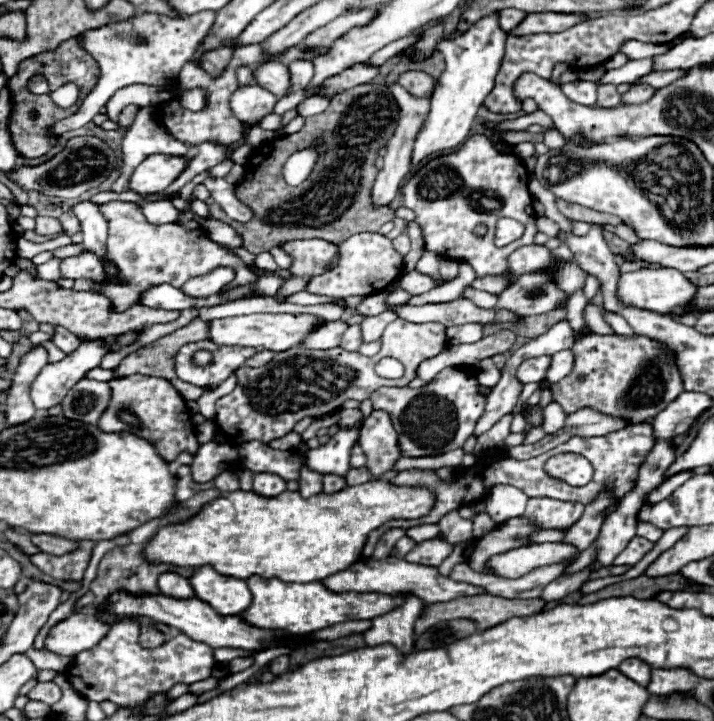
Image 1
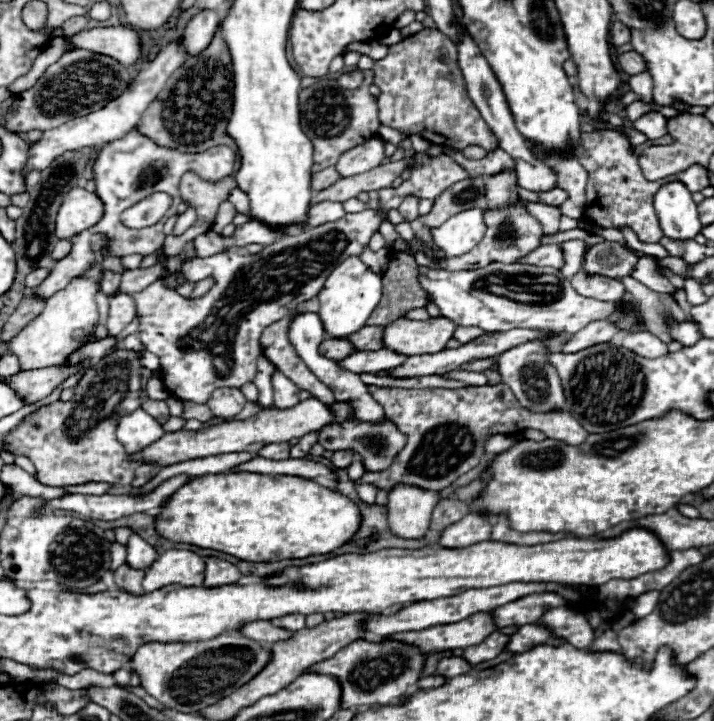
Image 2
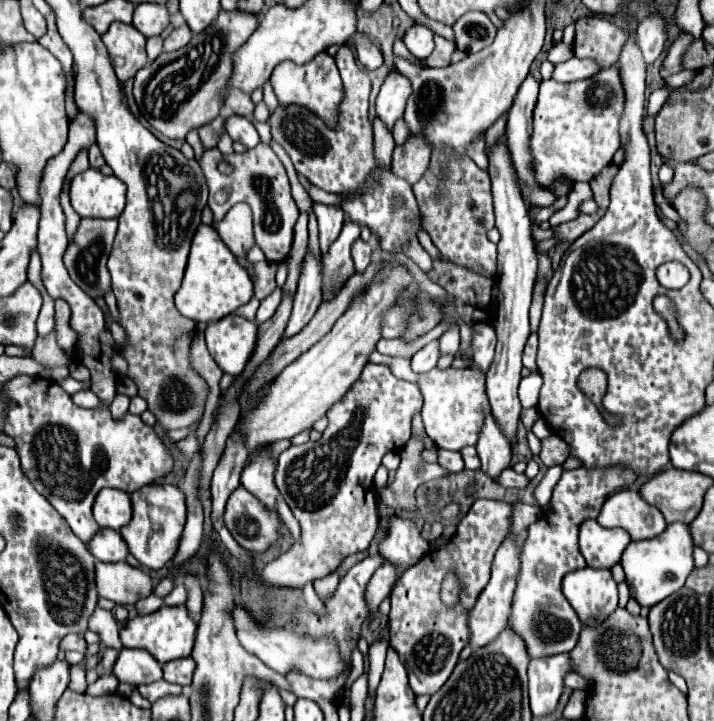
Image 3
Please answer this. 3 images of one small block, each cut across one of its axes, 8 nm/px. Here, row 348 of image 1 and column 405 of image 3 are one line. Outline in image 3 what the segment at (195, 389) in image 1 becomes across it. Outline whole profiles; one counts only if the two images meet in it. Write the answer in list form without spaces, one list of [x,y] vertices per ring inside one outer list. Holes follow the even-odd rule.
[[[410,134],[402,146],[394,146],[392,170],[394,174],[406,178],[410,184],[416,184],[430,162],[430,144],[422,136]]]

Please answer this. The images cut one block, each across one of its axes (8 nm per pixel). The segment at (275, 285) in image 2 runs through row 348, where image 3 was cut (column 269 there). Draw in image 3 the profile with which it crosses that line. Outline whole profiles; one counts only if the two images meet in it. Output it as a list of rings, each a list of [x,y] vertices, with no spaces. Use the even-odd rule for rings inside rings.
[[[258,144],[256,148],[244,152],[244,154],[230,154],[224,156],[218,148],[210,148],[202,154],[200,166],[204,170],[210,198],[208,206],[214,214],[214,222],[222,220],[226,212],[238,204],[246,202],[252,208],[254,214],[254,236],[260,250],[266,254],[270,262],[284,262],[290,254],[292,240],[294,240],[294,224],[298,220],[298,206],[294,204],[294,198],[290,194],[290,182],[286,176],[286,170],[278,156],[272,152],[268,144]],[[228,160],[234,166],[234,172],[230,176],[224,176],[218,172],[218,162]]]

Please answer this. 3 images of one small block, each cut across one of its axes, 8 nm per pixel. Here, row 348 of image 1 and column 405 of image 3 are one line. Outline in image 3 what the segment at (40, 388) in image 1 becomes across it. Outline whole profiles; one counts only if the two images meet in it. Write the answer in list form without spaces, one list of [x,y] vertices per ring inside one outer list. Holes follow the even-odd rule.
[[[392,70],[386,76],[380,88],[380,94],[376,98],[376,114],[388,124],[388,128],[392,128],[394,122],[404,116],[404,106],[410,92],[412,92],[412,86],[408,78],[402,76],[398,70]]]

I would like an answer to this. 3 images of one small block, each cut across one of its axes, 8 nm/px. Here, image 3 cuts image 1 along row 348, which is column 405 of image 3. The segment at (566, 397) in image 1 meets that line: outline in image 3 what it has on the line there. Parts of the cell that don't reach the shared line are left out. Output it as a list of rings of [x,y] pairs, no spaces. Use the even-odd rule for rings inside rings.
[[[474,500],[468,514],[460,520],[454,538],[444,548],[430,550],[394,584],[390,594],[390,646],[404,662],[410,688],[416,696],[436,694],[450,678],[462,648],[468,644],[468,616],[476,604],[476,598],[488,584],[494,552],[510,528],[510,512],[512,506],[504,500]],[[448,572],[456,574],[460,580],[460,600],[456,606],[446,606],[440,600],[442,580]]]

